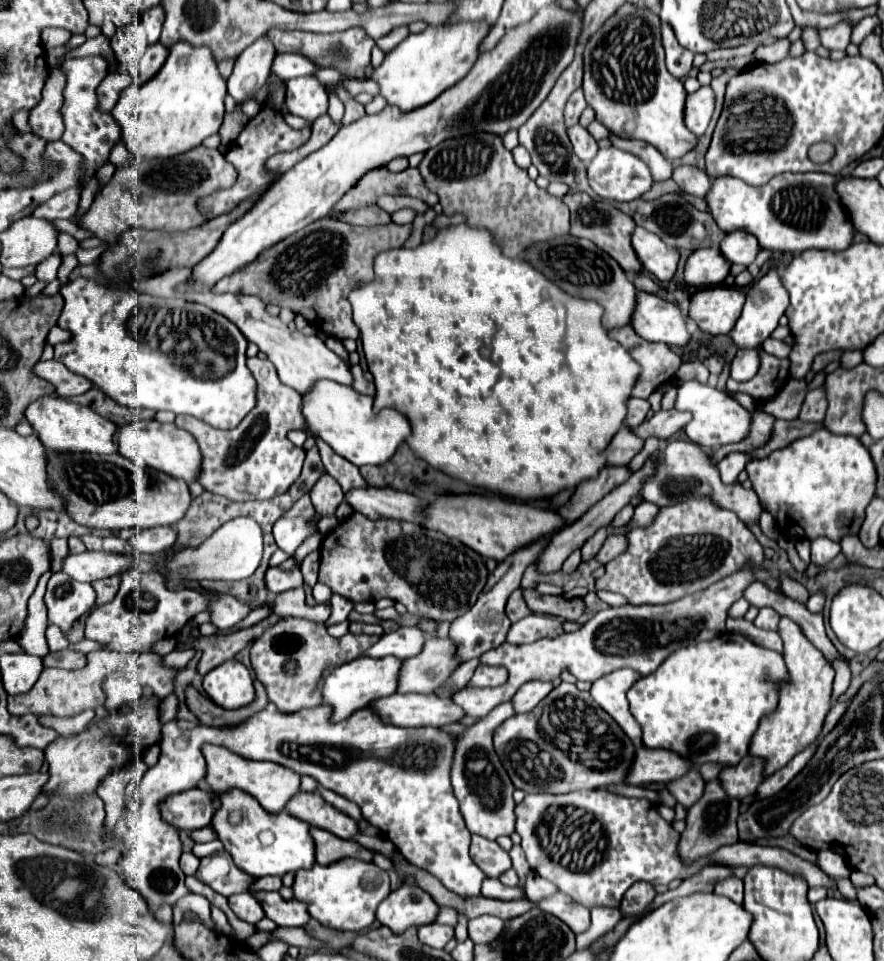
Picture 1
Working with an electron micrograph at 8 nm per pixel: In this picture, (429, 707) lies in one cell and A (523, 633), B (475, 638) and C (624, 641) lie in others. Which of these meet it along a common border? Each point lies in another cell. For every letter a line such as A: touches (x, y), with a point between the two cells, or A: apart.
A: apart
B: apart
C: touches (459, 705)

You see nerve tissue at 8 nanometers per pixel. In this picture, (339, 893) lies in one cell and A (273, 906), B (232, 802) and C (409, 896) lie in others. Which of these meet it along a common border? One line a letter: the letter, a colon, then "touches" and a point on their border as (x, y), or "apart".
A: touches (305, 905)
B: touches (306, 868)
C: touches (377, 907)

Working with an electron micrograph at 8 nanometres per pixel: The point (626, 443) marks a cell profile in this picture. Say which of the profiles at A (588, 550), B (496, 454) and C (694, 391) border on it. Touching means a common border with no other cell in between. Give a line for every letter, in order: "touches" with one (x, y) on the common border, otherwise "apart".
A: apart
B: touches (609, 444)
C: apart

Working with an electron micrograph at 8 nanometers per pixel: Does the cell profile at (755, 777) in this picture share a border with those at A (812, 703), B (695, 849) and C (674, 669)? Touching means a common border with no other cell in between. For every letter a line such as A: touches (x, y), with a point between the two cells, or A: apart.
A: touches (763, 763)
B: touches (726, 791)
C: touches (736, 763)

